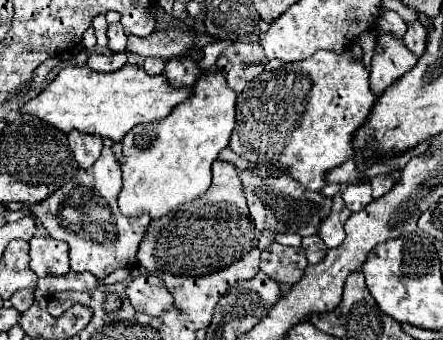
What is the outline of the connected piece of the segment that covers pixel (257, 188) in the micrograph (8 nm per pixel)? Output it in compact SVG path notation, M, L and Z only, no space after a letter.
M239 171L239 179L243 183L251 219L259 231L297 233L301 237L315 235L321 221L327 219L333 205L333 199L325 199L321 193L307 191L301 183L295 183L295 179L291 179L289 175L257 177L251 171Z

